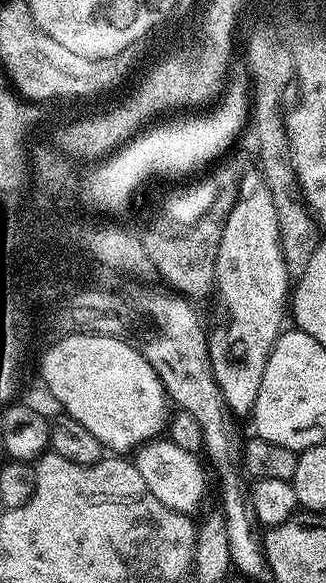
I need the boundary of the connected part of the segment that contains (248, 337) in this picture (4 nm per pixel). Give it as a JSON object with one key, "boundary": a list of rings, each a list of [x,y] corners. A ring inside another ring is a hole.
{"boundary":[[[249,179],[241,187],[235,204],[226,212],[228,220],[223,221],[224,237],[216,255],[216,285],[218,296],[220,292],[221,298],[224,299],[224,308],[228,311],[228,325],[221,332],[213,331],[208,342],[214,376],[226,398],[228,408],[237,418],[247,417],[252,411],[258,398],[258,386],[262,386],[262,370],[266,370],[266,362],[270,358],[272,348],[285,327],[284,316],[286,320],[286,309],[290,304],[290,273],[280,249],[280,231],[278,214],[274,210],[274,198],[263,179],[254,179]]]}

